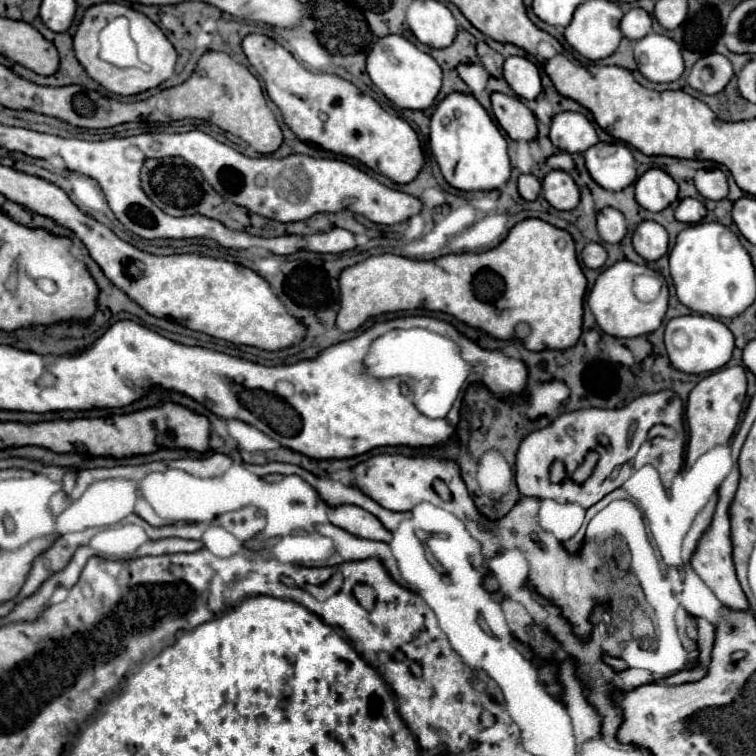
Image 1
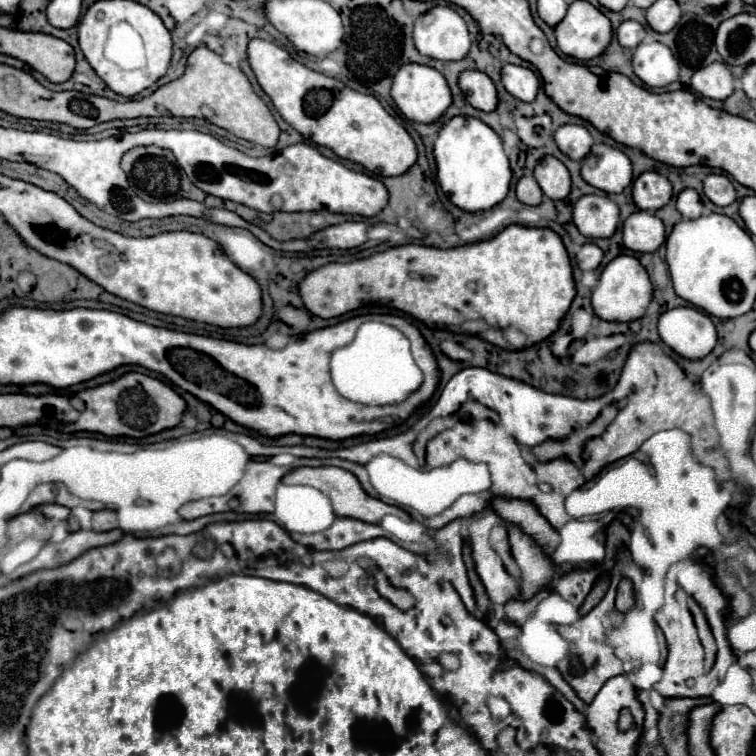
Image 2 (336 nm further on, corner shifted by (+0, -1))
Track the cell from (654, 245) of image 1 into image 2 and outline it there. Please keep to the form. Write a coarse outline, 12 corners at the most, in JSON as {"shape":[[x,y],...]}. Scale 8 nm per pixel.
{"shape":[[648,211],[622,225],[624,245],[654,253],[666,241],[662,221]]}

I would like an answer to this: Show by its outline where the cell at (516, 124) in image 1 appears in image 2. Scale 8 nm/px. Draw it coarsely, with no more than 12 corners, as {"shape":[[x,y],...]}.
{"shape":[[464,71],[460,89],[480,111],[498,107],[496,85],[482,71]]}

